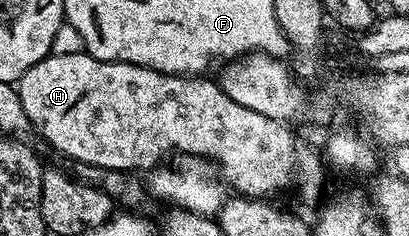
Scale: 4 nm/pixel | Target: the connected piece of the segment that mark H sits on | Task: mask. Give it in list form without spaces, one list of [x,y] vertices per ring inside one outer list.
[[[83,51],[79,54],[59,54],[58,56],[50,54],[43,57],[35,66],[31,66],[31,70],[27,70],[22,74],[19,83],[16,85],[16,89],[17,93],[21,95],[23,108],[29,118],[30,125],[36,128],[37,124],[38,130],[41,131],[42,138],[45,139],[55,151],[62,152],[65,156],[70,156],[73,162],[77,164],[90,164],[91,166],[99,166],[100,168],[110,168],[111,170],[132,173],[134,170],[137,170],[133,168],[156,169],[168,161],[165,159],[167,159],[172,152],[185,152],[181,154],[189,158],[200,158],[202,161],[212,162],[215,165],[216,171],[219,173],[220,179],[224,181],[232,191],[233,188],[237,191],[234,193],[240,194],[242,197],[269,198],[272,197],[269,196],[272,192],[281,192],[284,188],[294,188],[307,203],[315,203],[314,205],[316,205],[318,201],[322,199],[322,197],[320,198],[321,187],[325,184],[325,172],[327,173],[326,165],[323,163],[318,149],[316,152],[315,149],[308,148],[308,146],[289,129],[292,127],[290,127],[286,121],[267,118],[263,114],[255,114],[255,110],[247,110],[247,106],[239,106],[239,102],[235,102],[235,98],[228,96],[216,79],[205,79],[209,78],[206,78],[204,75],[172,76],[166,72],[156,72],[155,70],[144,68],[138,64],[124,64],[123,62],[115,62],[114,60],[97,60],[89,55],[88,52]]]

